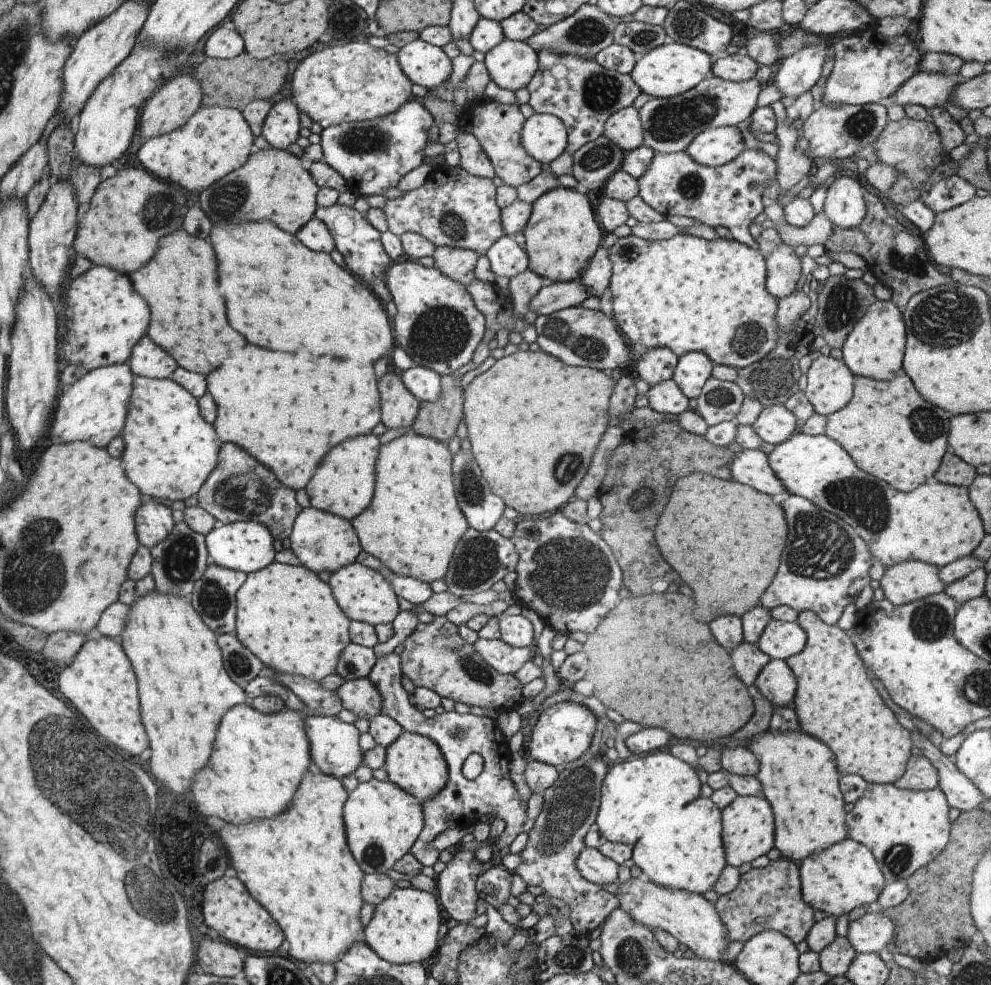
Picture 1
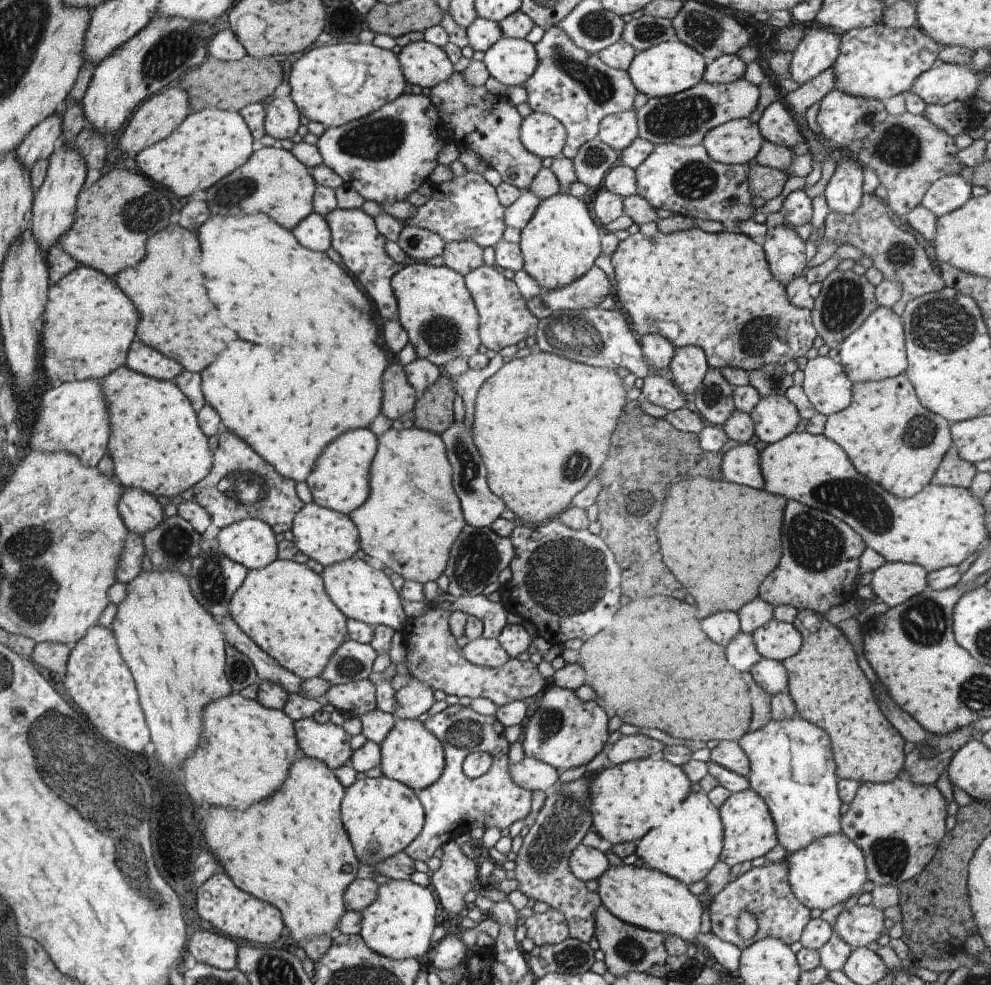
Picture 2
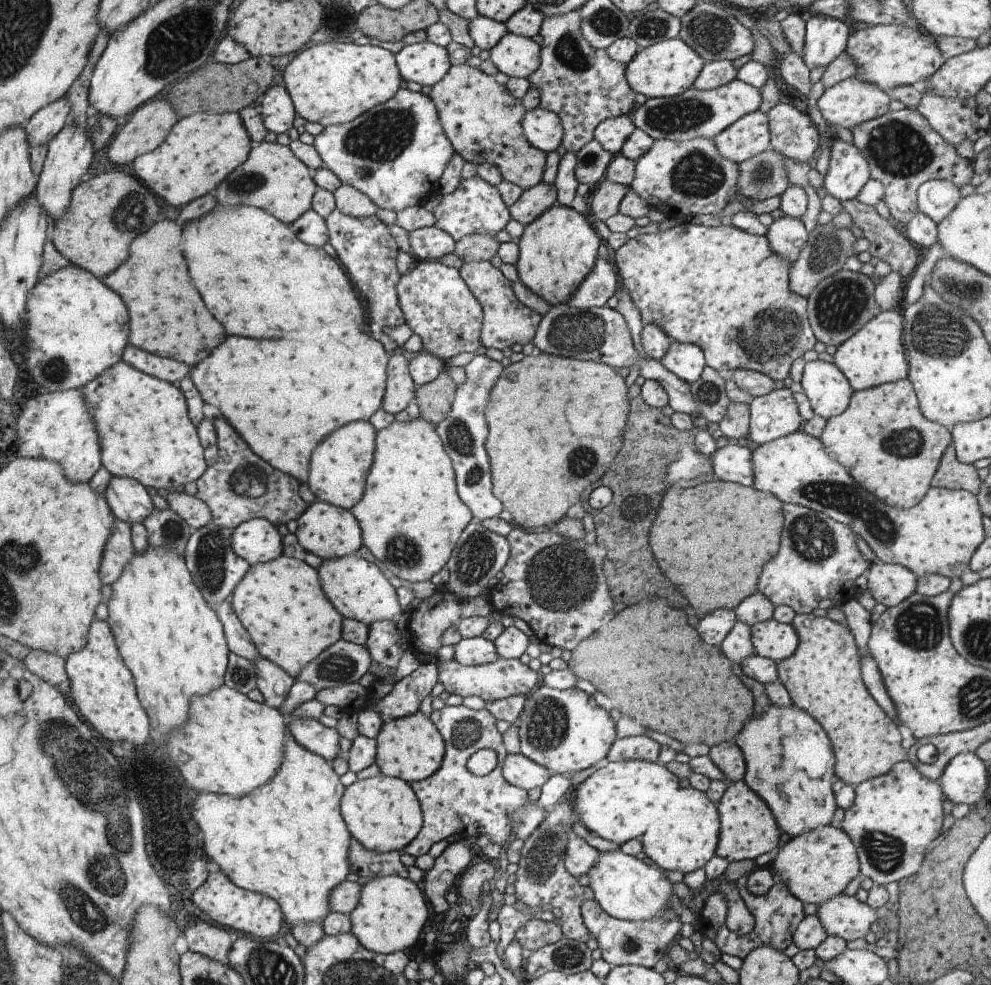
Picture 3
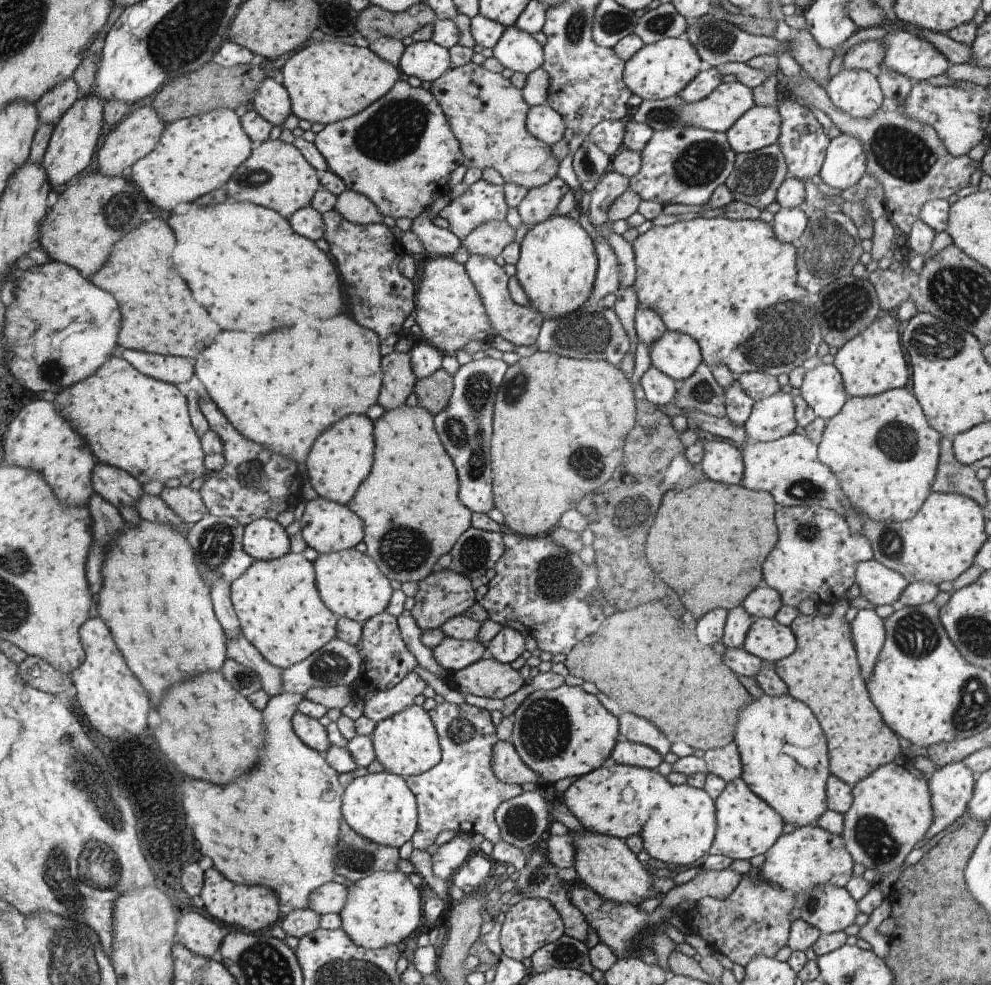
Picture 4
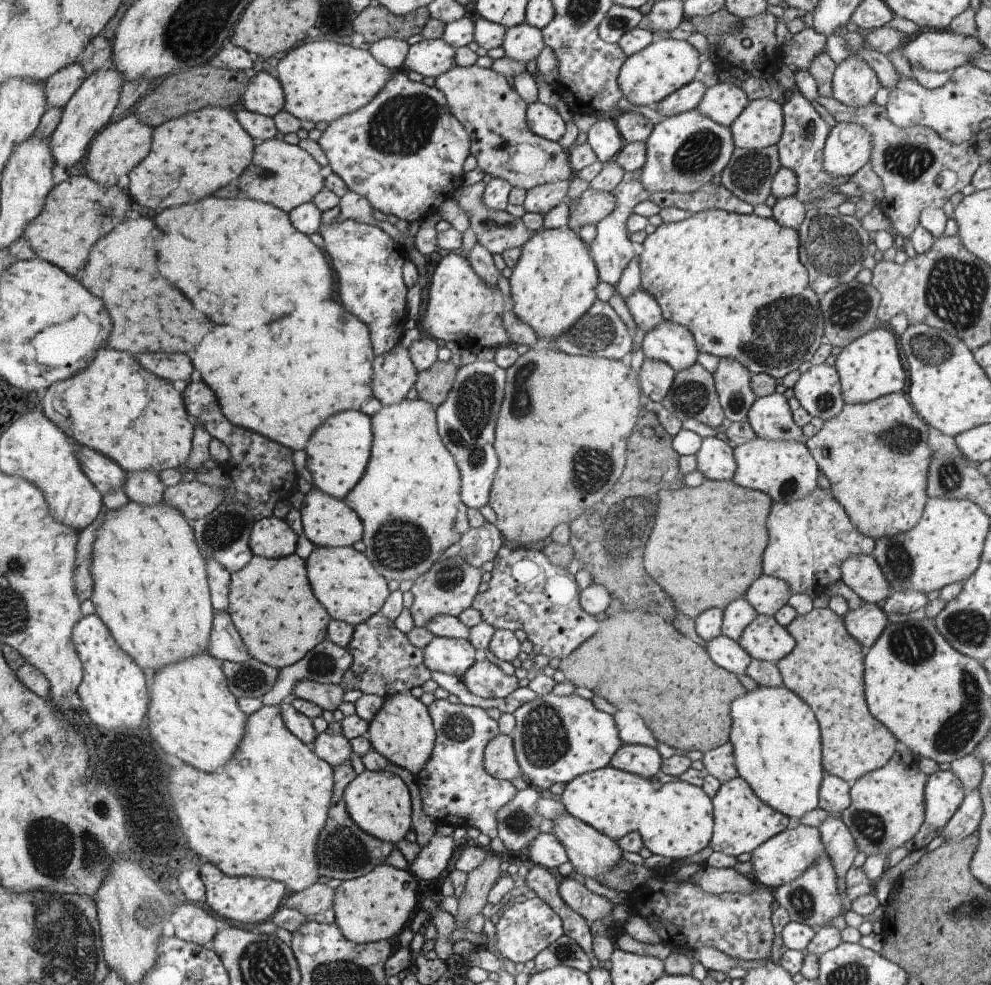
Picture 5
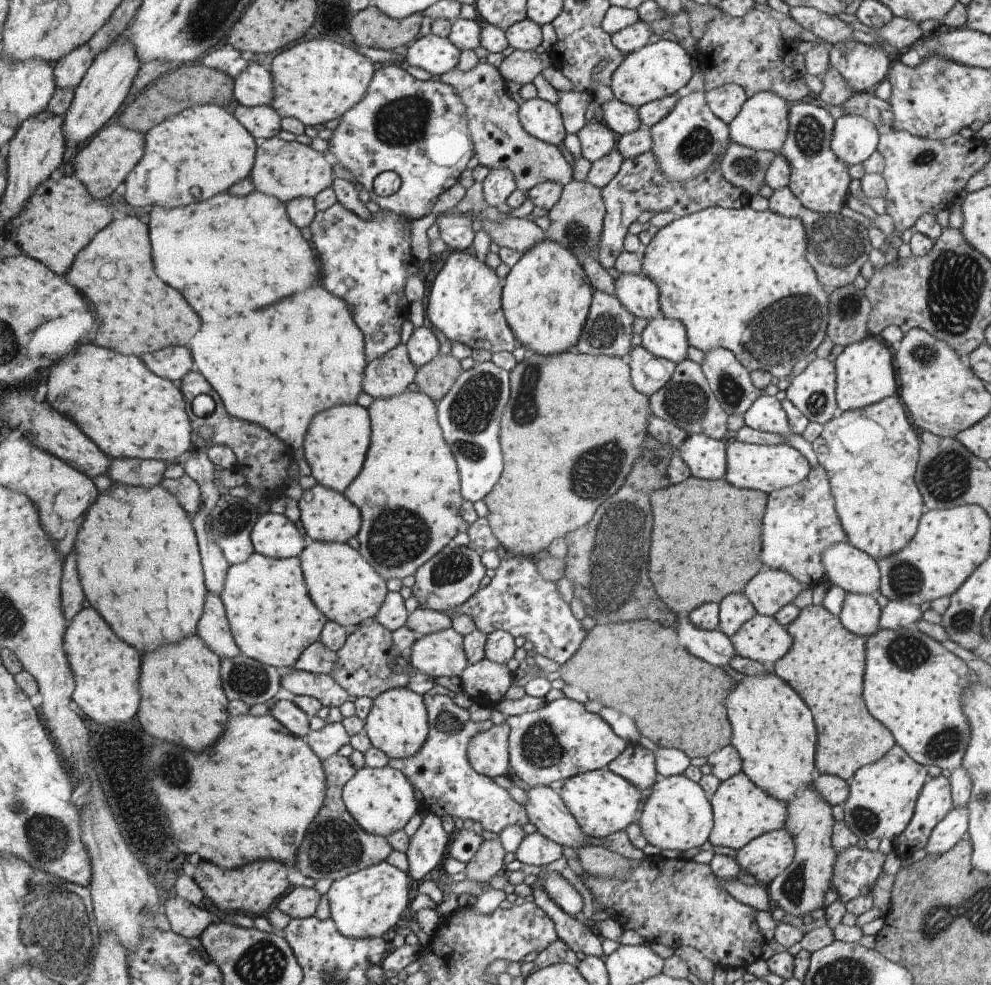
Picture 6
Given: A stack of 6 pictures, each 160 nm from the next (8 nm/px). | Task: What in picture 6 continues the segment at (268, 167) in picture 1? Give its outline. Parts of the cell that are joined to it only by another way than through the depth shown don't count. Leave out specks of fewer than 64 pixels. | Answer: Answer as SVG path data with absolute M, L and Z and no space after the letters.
M279 137L261 141L250 176L260 192L286 203L300 197L314 199L319 192L330 187L334 179L332 160L327 154L318 152L310 145L284 141Z

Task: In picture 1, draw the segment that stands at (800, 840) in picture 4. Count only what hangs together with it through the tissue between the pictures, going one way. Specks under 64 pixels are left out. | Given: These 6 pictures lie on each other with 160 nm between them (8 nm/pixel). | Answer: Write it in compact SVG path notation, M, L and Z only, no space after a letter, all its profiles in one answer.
M850 838L808 856L799 862L799 868L804 902L814 911L826 912L834 918L850 914L858 906L876 905L886 886L874 854Z

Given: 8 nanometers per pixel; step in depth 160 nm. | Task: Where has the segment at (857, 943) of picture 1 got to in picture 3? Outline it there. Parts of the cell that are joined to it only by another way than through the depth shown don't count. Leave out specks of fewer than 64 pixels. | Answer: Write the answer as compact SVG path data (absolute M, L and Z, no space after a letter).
M837 894L817 906L816 916L827 935L839 936L845 941L864 938L868 931L877 929L875 921L880 912L860 902L854 895Z

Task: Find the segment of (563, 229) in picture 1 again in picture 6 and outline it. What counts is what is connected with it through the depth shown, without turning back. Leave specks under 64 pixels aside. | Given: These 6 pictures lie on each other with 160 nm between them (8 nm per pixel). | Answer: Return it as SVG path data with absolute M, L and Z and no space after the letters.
M546 238L523 253L522 258L511 266L502 289L501 305L519 346L524 345L528 353L555 355L571 350L578 342L589 315L593 291L577 256L561 244Z

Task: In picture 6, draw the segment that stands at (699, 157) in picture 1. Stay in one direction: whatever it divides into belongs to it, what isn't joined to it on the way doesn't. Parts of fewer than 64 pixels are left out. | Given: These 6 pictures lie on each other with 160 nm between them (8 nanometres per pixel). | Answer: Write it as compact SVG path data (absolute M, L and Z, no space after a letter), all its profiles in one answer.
M759 92L746 99L738 116L729 124L729 136L732 142L754 150L780 152L788 136L788 104L775 92Z

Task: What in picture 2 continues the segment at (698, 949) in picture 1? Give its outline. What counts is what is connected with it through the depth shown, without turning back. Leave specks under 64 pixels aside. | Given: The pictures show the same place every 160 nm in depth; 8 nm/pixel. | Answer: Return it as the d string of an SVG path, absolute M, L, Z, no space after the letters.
M623 863L611 864L597 881L601 904L617 918L648 931L678 935L688 943L696 940L703 909L687 884L656 869Z

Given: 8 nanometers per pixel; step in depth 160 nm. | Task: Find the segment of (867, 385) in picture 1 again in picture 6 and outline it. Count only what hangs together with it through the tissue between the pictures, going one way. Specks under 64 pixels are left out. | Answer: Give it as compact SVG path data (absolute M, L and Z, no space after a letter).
M896 395L860 410L839 412L823 424L823 431L812 443L819 465L828 475L847 542L876 562L912 540L924 513L914 478L920 431L908 422L906 412Z

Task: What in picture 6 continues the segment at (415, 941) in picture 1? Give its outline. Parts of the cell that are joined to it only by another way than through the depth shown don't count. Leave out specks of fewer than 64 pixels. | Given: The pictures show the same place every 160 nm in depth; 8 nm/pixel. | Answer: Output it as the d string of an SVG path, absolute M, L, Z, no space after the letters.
M380 861L335 880L325 895L338 932L351 939L363 939L381 937L389 928L402 925L414 892L405 872L387 861Z

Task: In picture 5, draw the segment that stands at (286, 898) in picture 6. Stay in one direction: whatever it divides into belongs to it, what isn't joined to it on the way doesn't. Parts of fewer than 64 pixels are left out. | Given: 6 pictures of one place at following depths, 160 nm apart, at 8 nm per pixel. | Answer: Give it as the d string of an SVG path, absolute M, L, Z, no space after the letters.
M314 883L304 891L292 893L285 900L285 906L313 918L325 910L333 908L334 889L326 883Z

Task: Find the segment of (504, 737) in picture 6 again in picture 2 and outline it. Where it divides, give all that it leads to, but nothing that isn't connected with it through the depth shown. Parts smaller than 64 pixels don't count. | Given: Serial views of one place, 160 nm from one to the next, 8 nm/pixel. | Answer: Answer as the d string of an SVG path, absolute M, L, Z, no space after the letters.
M526 757L516 764L510 764L509 774L512 780L525 790L548 790L558 782L558 769L545 762Z

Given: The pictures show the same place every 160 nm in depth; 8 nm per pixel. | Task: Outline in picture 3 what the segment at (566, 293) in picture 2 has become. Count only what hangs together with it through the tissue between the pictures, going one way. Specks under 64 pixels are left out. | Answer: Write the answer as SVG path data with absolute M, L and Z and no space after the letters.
M598 256L594 268L569 300L568 305L582 310L603 307L608 298L615 295L618 277L612 257L606 260Z

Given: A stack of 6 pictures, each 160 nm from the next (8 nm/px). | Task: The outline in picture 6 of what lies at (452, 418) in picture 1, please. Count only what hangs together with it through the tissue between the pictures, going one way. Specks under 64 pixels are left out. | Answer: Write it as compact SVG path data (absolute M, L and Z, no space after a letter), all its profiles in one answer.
M451 353L438 354L417 369L415 383L420 391L437 403L448 394L463 371L460 361Z

